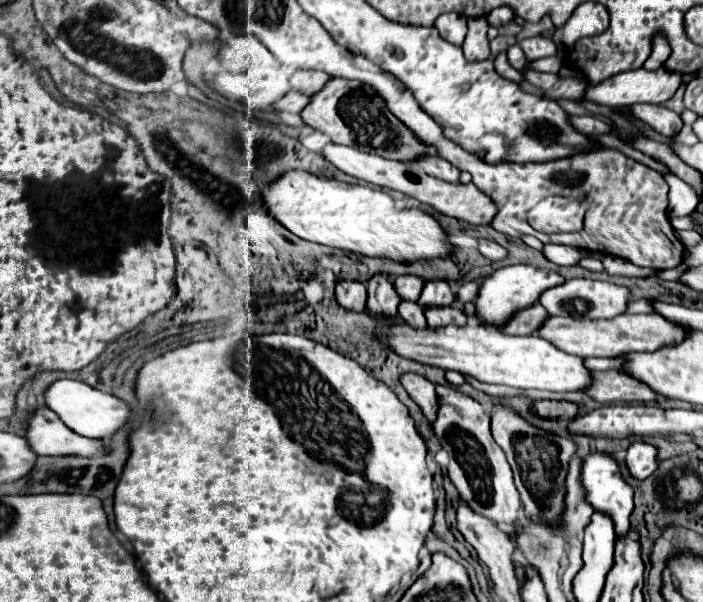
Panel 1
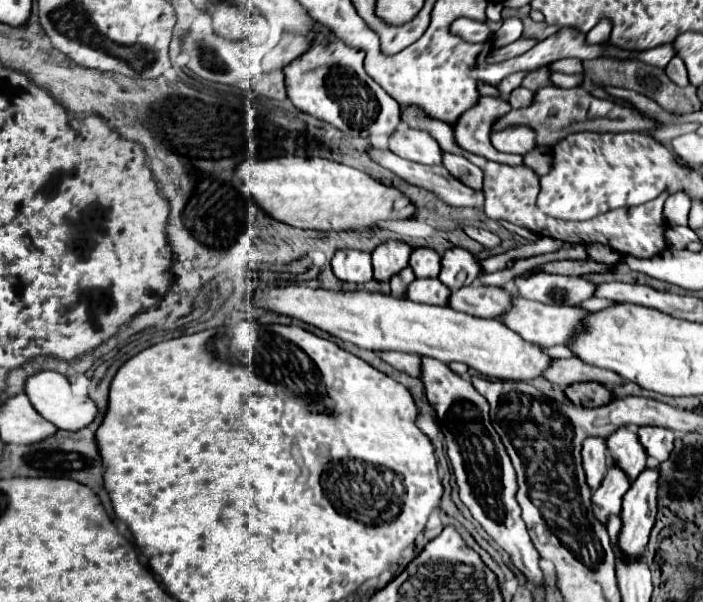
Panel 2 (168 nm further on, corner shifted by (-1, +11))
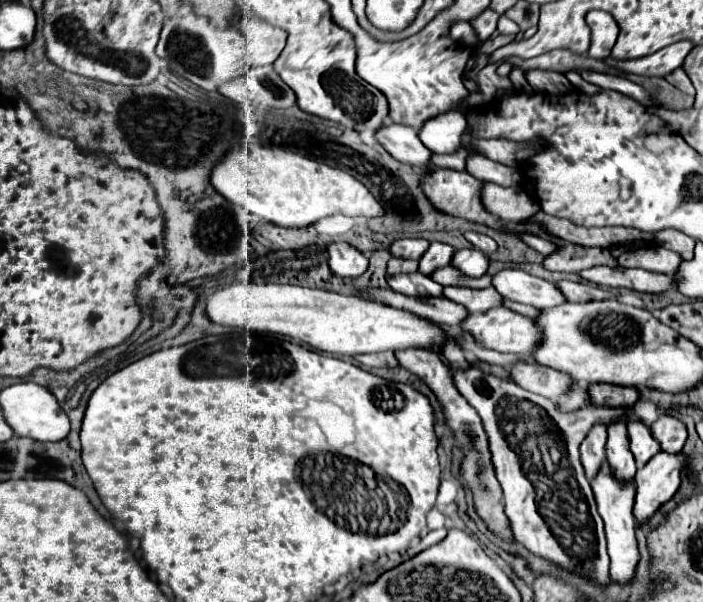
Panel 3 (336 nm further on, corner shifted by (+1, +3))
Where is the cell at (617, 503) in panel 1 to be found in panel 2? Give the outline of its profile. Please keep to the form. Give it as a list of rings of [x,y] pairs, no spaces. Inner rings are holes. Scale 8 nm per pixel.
[[[627,426],[613,432],[607,438],[607,446],[611,450],[611,458],[617,462],[617,466],[621,466],[627,472],[629,480],[635,480],[635,476],[639,476],[639,472],[647,468],[649,456],[643,444],[639,444],[637,432],[629,430]]]

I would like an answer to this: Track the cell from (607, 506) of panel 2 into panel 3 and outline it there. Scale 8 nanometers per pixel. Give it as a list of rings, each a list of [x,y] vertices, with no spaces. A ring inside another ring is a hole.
[[[621,420],[621,424],[611,424],[609,428],[609,438],[607,438],[607,462],[613,470],[613,476],[627,484],[633,480],[637,466],[633,460],[633,454],[629,452],[629,442],[627,442],[627,424]]]

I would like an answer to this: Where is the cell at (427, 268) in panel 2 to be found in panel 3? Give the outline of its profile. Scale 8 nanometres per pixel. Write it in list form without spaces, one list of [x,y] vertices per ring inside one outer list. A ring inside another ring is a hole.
[[[433,242],[427,252],[419,258],[419,270],[423,276],[431,276],[435,270],[447,266],[451,262],[451,256],[453,256],[453,248],[449,248],[447,244],[441,244],[441,242]]]

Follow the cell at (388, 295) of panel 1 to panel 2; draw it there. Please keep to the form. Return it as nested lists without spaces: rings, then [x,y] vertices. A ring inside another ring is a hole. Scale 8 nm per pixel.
[[[387,240],[373,250],[375,280],[389,280],[393,274],[401,272],[409,264],[413,248],[401,240]]]

